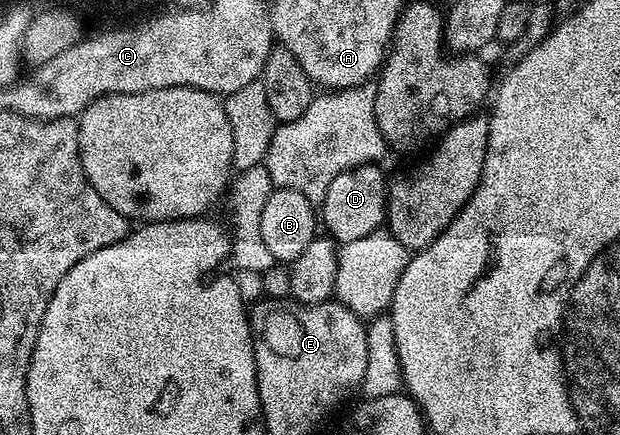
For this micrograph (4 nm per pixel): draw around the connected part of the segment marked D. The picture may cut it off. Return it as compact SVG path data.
M378 165L358 166L352 170L341 172L333 184L325 192L325 200L321 204L321 226L336 243L342 244L351 240L359 240L384 225L387 213L388 175L379 171Z

